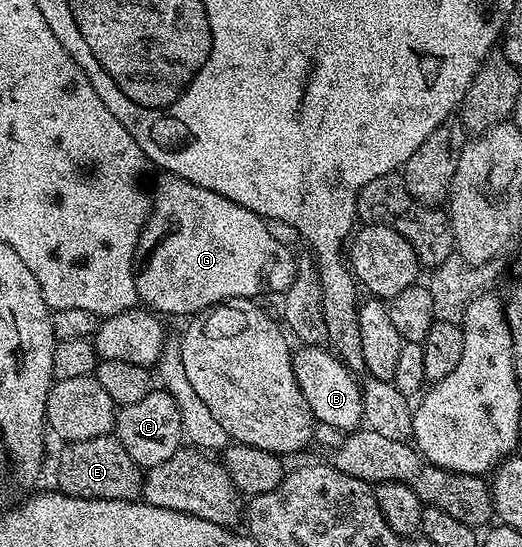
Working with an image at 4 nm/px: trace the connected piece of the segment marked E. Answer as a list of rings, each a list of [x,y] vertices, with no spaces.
[[[113,434],[95,436],[91,440],[79,440],[78,442],[67,442],[60,447],[61,455],[57,458],[57,483],[56,489],[67,496],[76,498],[94,498],[95,500],[127,500],[135,502],[141,498],[141,488],[144,484],[145,474],[135,460],[127,453],[127,448]]]

